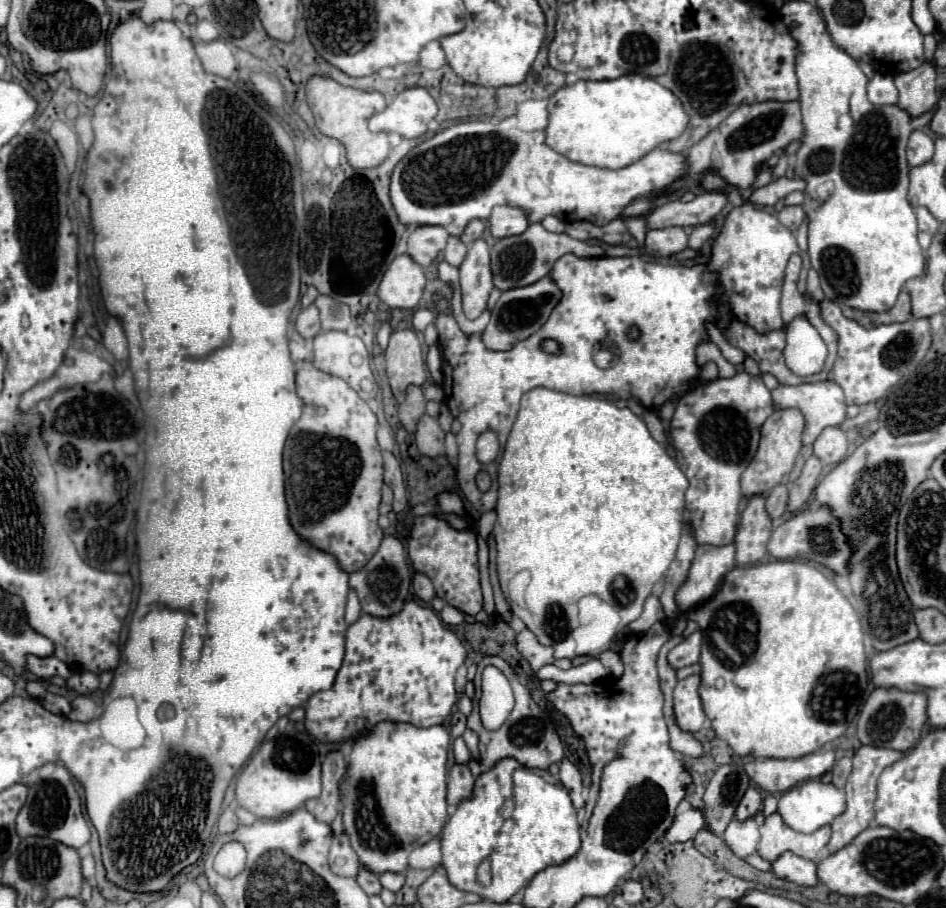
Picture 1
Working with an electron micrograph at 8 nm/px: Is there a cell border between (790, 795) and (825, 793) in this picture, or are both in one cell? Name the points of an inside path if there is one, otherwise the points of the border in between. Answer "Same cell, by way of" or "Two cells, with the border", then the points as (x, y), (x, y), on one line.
Same cell, by way of (815, 802)

